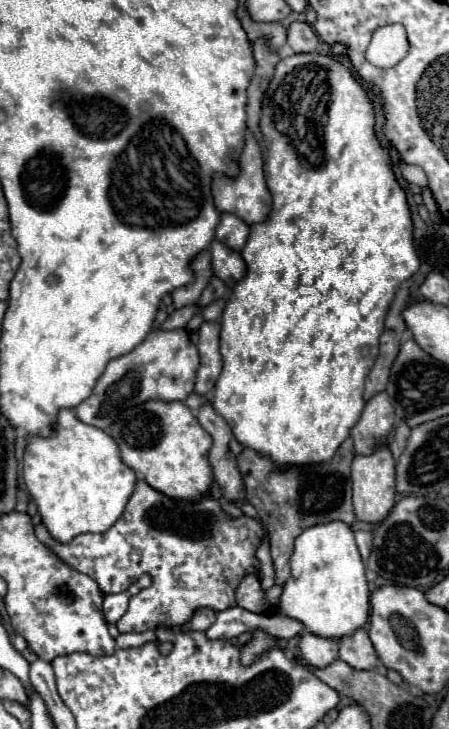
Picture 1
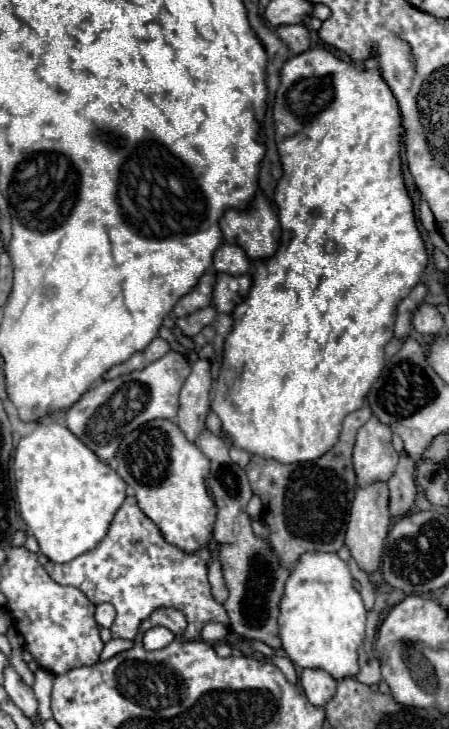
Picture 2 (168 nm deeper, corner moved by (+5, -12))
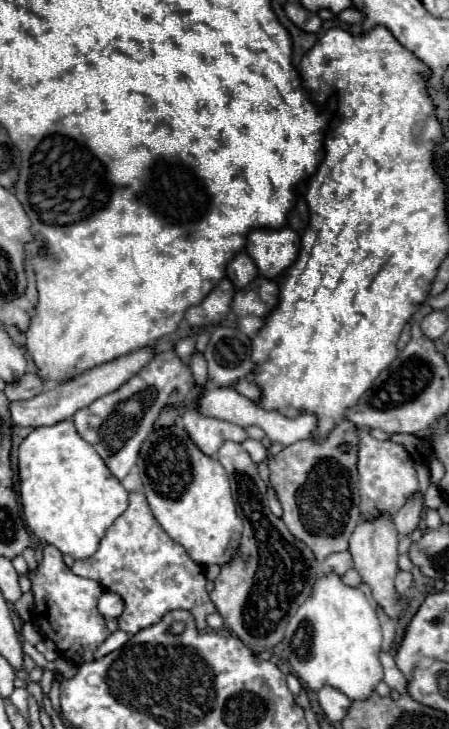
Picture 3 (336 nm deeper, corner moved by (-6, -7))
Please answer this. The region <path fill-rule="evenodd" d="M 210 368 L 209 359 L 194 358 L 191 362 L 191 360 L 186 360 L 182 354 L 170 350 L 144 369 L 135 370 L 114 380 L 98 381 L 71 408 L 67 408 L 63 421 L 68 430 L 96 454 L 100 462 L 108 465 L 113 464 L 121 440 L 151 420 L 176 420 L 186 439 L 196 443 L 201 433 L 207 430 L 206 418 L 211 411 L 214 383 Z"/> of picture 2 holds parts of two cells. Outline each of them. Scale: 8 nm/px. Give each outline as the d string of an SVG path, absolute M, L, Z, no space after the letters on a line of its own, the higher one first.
M170 350L144 369L135 370L135 372L119 376L114 380L98 381L71 408L67 408L63 421L68 430L96 454L100 462L112 465L121 440L124 440L124 437L128 436L129 433L135 432L138 427L151 420L173 421L177 419L180 390L190 371L191 360L186 360L182 354Z
M194 358L191 371L184 381L179 395L176 422L186 439L196 443L207 430L206 418L211 411L214 383L209 359Z

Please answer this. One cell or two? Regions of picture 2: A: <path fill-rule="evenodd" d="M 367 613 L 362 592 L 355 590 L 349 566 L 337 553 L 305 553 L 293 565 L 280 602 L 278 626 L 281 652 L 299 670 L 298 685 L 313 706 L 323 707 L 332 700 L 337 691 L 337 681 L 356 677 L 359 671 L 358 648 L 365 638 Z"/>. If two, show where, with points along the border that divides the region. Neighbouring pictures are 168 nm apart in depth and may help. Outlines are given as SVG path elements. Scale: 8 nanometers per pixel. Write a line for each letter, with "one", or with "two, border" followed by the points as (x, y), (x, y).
A: two, border (299, 672), (307, 668), (323, 669), (336, 681)

